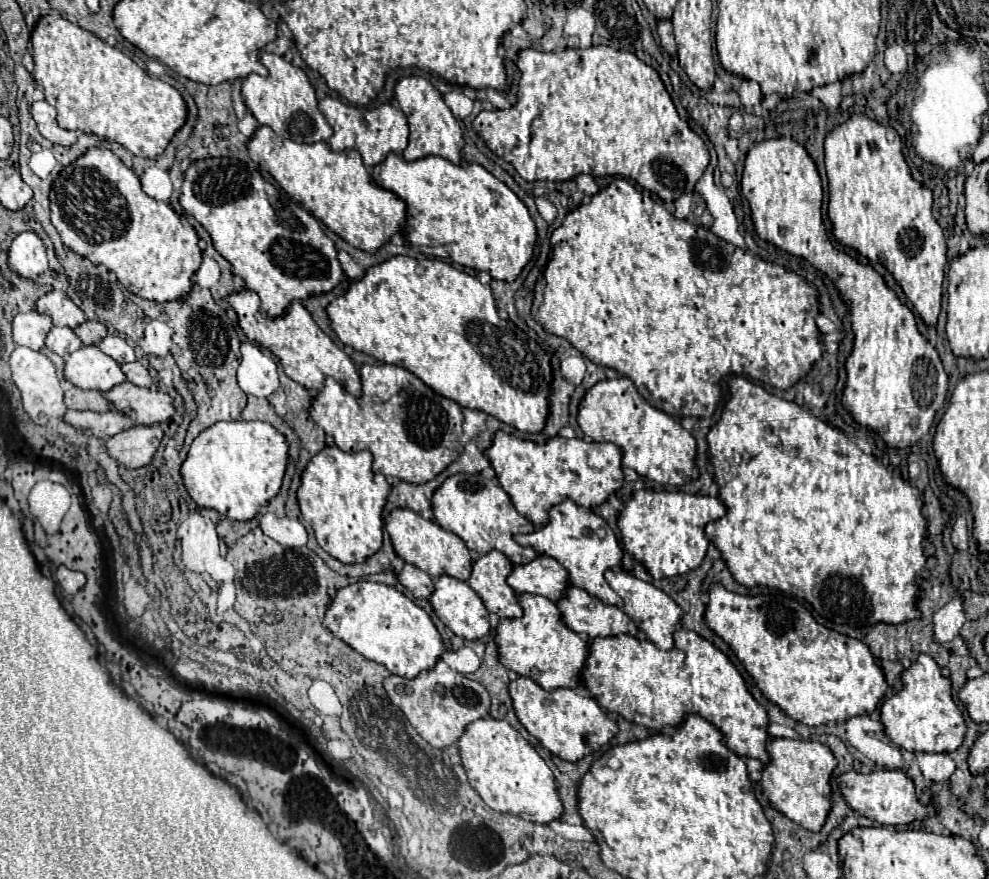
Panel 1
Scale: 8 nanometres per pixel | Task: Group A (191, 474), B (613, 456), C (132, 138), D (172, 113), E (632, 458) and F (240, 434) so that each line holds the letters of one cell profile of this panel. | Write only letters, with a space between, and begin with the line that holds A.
A F
B
C D
E

